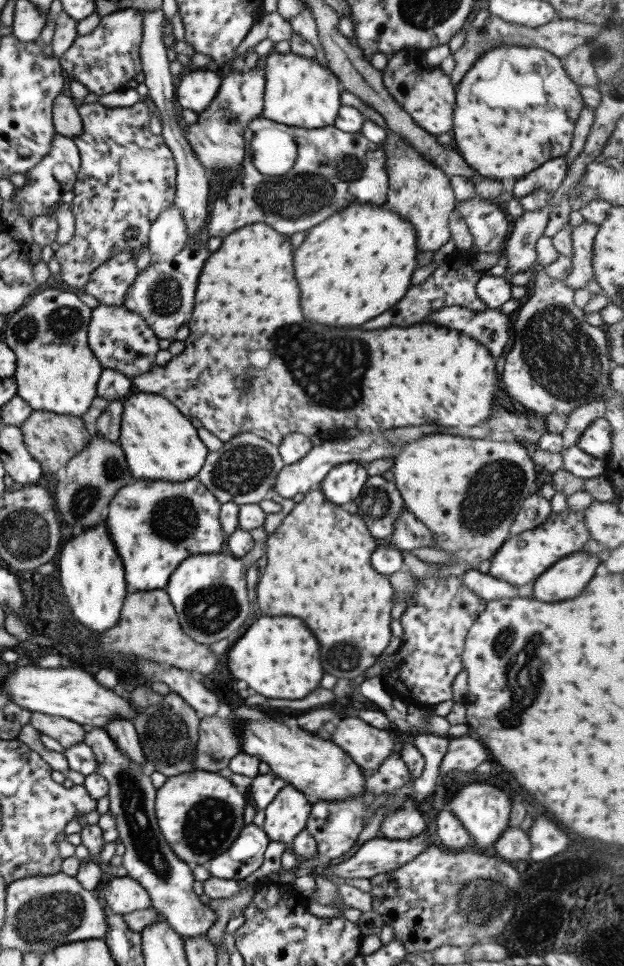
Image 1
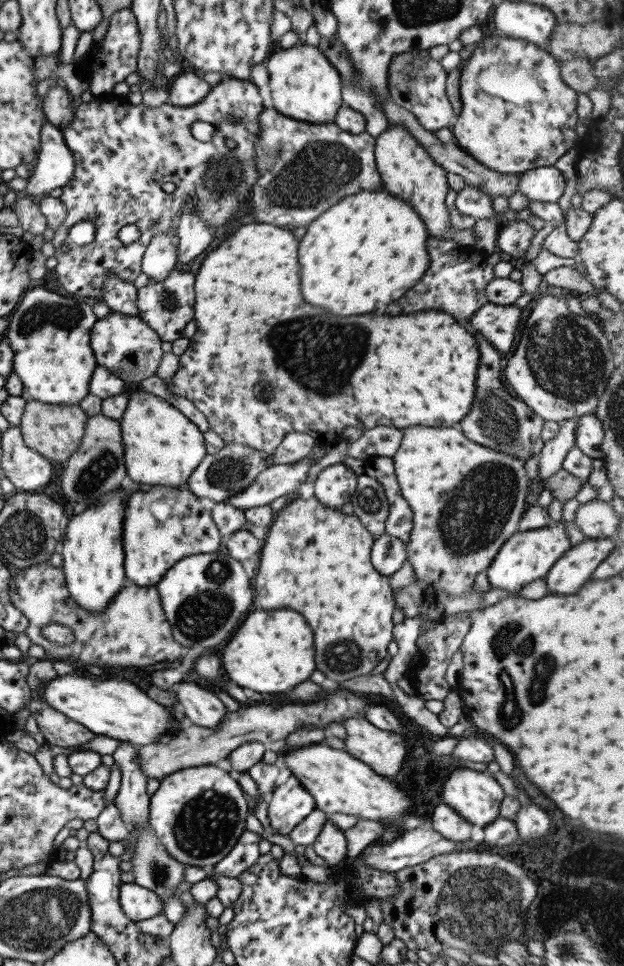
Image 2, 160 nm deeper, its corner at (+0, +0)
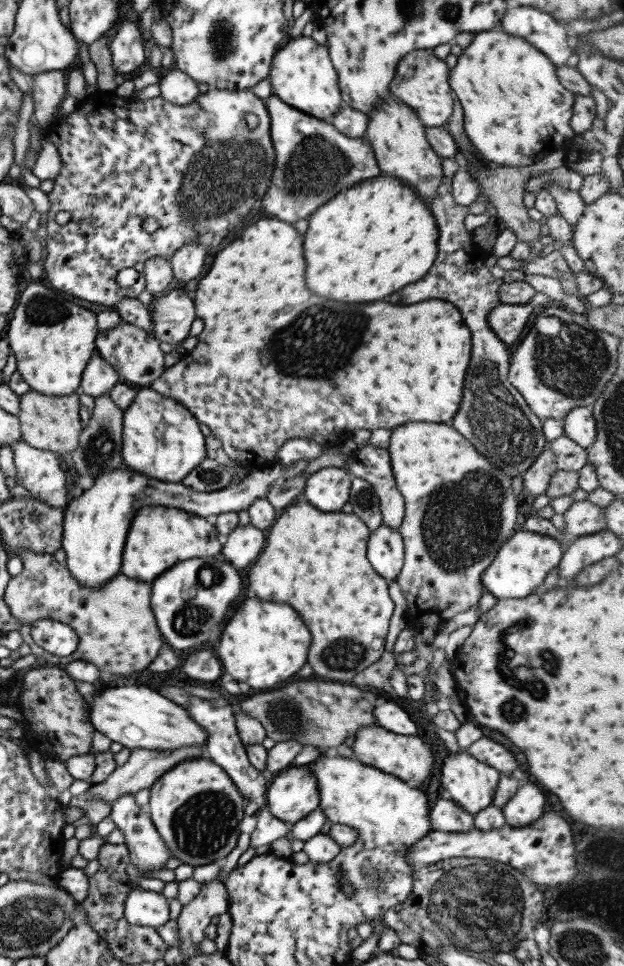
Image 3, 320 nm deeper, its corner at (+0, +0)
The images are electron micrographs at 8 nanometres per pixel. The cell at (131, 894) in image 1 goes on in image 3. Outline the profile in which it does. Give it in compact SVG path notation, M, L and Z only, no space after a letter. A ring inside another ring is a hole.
M134 886L125 899L123 916L130 925L156 929L168 921L168 904L161 892Z

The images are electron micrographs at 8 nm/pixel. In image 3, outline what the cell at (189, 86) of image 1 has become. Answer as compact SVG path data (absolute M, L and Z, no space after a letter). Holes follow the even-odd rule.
M175 68L158 79L159 97L176 106L184 106L199 94L197 82Z

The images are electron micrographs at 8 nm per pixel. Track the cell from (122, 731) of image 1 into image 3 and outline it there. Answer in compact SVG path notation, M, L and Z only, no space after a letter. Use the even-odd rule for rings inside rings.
M125 793L125 795L119 796L117 801L113 801L110 806L109 818L116 829L123 834L123 845L128 848L128 859L141 876L163 869L163 863L168 857L169 849L163 844L153 824L149 821L147 810L139 809L139 805L135 803L134 795Z

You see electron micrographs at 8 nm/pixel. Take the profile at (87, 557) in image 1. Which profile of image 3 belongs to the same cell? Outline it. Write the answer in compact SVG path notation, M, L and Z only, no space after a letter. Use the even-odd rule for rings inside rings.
M274 464L267 469L248 472L236 484L206 493L185 488L181 482L159 482L127 468L98 474L90 488L82 490L77 498L71 499L64 507L60 548L66 556L67 570L81 586L91 590L95 590L95 587L101 588L103 583L120 572L125 534L133 514L141 506L172 506L203 518L211 514L237 512L245 510L255 499L265 497L269 484L282 476L282 472L281 465Z

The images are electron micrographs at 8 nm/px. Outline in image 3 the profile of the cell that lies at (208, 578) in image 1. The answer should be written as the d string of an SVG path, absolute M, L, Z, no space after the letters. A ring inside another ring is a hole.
M222 556L191 558L174 564L151 582L151 610L157 628L172 649L185 650L195 644L215 642L225 626L229 608L239 600L241 578Z

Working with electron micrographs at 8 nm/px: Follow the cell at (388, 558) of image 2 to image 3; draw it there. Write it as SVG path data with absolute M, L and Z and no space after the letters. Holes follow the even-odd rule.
M381 523L370 531L367 539L367 560L371 568L383 576L394 579L403 562L404 546L397 530Z

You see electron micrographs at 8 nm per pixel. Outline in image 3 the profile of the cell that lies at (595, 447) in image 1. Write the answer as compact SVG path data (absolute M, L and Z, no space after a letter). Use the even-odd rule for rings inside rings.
M588 407L572 408L563 418L564 435L584 450L595 438L595 421Z

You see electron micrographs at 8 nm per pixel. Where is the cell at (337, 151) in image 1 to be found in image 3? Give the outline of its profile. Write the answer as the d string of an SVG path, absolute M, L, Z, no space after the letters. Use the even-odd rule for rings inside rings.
M273 94L264 101L265 110L270 118L270 139L275 151L275 162L269 188L260 199L260 204L269 216L293 224L295 220L308 218L313 210L326 203L339 191L366 178L376 177L381 172L370 145L363 137L348 137L341 134L329 120L319 120L283 103Z

